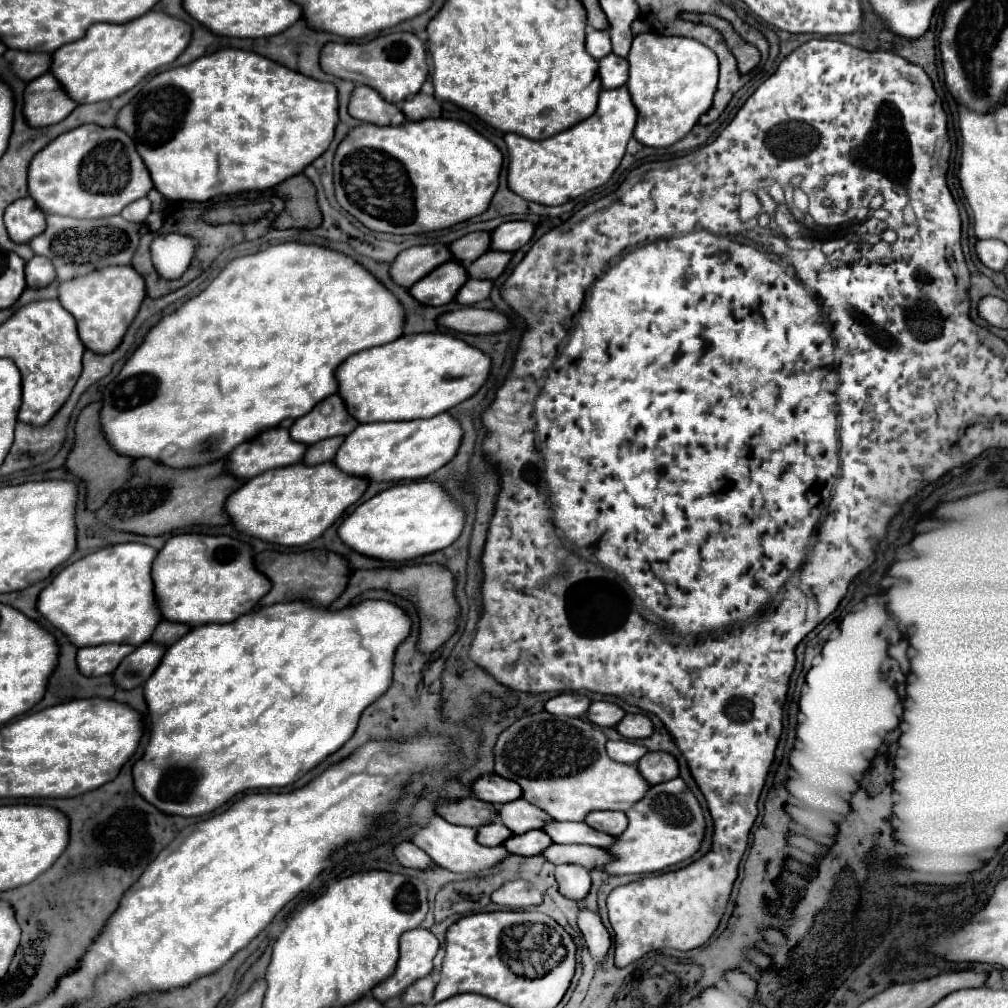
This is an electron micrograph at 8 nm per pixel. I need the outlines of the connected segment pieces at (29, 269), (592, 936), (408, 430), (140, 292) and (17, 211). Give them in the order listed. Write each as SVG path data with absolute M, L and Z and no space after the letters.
M35 255L25 265L25 277L27 277L27 287L41 289L41 287L47 287L55 279L55 267L51 267L47 259Z
M587 909L579 911L579 919L577 919L579 931L587 943L587 949L591 953L591 957L595 959L595 963L603 963L609 947L611 947L611 937L607 933L607 929L603 927L601 919L597 913L591 913Z
M451 413L415 421L363 423L345 437L333 461L341 471L369 477L371 481L417 481L447 465L457 455L461 439L461 423Z
M105 267L103 271L93 271L83 279L61 283L59 287L59 303L75 317L79 339L89 351L99 355L113 353L121 345L123 335L137 317L143 299L145 283L133 267Z
M31 197L17 199L5 211L5 227L13 243L29 243L33 237L45 231L45 213L35 205Z

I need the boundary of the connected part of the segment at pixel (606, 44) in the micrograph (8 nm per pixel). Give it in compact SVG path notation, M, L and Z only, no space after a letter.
M589 29L589 31L587 31L585 47L587 47L587 51L589 51L595 59L601 59L601 57L609 55L609 53L611 53L611 39L609 39L609 31Z

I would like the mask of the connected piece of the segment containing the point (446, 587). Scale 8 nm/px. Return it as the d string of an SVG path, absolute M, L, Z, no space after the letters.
M417 563L417 565L403 565L397 569L381 567L381 569L373 569L373 571L355 571L349 579L349 587L347 587L345 595L339 601L331 603L329 607L343 609L345 605L351 603L353 597L357 597L365 589L387 589L387 591L393 591L401 597L407 597L415 603L417 613L421 617L419 651L421 653L433 653L457 629L461 607L459 607L459 601L455 597L455 585L457 585L455 575L445 565L439 565L439 563Z

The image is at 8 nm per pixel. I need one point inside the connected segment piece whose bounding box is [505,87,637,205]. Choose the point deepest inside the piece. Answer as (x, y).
(552, 171)

